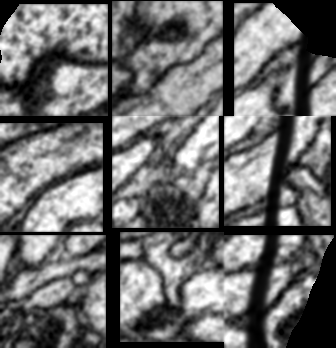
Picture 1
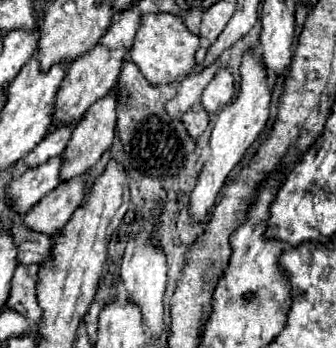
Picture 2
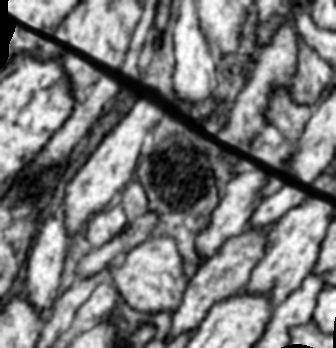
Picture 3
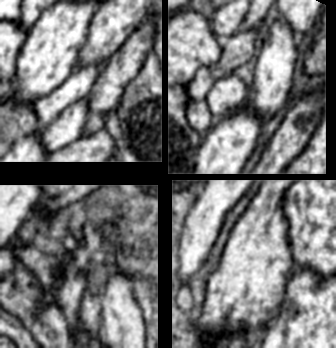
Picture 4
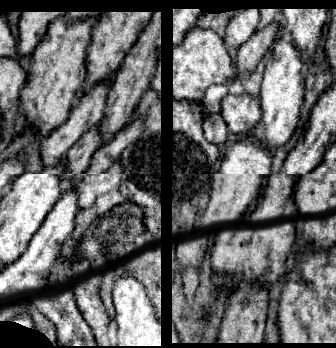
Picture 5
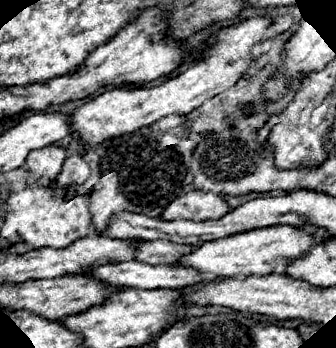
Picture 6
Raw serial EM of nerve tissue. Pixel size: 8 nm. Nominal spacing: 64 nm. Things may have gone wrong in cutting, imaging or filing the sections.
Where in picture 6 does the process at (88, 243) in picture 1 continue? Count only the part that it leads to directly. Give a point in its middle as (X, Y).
(45, 164)

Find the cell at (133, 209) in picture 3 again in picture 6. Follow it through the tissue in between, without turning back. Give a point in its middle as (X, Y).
(75, 169)

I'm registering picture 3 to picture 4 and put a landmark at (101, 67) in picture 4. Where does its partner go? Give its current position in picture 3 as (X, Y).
(231, 240)

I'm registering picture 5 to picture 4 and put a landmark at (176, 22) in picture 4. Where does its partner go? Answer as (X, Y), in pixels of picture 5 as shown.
(182, 39)

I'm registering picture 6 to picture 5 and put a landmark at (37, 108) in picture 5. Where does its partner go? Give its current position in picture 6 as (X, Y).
(180, 312)

